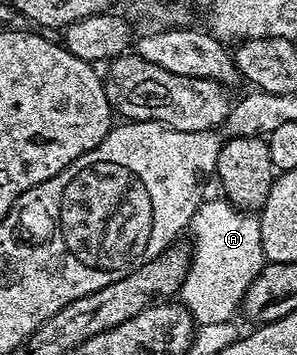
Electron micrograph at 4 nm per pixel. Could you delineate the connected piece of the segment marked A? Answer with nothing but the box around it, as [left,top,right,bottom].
[178,199,266,326]

